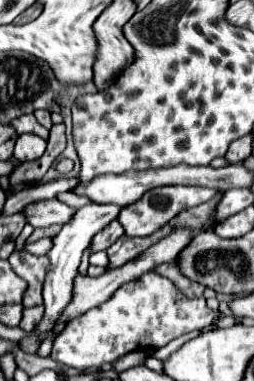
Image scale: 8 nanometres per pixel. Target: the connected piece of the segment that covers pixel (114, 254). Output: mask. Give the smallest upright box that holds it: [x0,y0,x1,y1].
[106,225,168,269]

